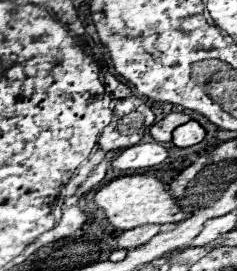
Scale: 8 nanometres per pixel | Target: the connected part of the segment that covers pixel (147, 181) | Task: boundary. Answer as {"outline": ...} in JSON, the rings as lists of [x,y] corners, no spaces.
{"outline":[[[126,174],[120,176],[106,186],[102,186],[96,196],[96,204],[104,208],[108,220],[118,230],[130,230],[144,224],[166,224],[166,222],[182,222],[190,214],[184,212],[170,190],[164,188],[164,182],[152,174]]]}

